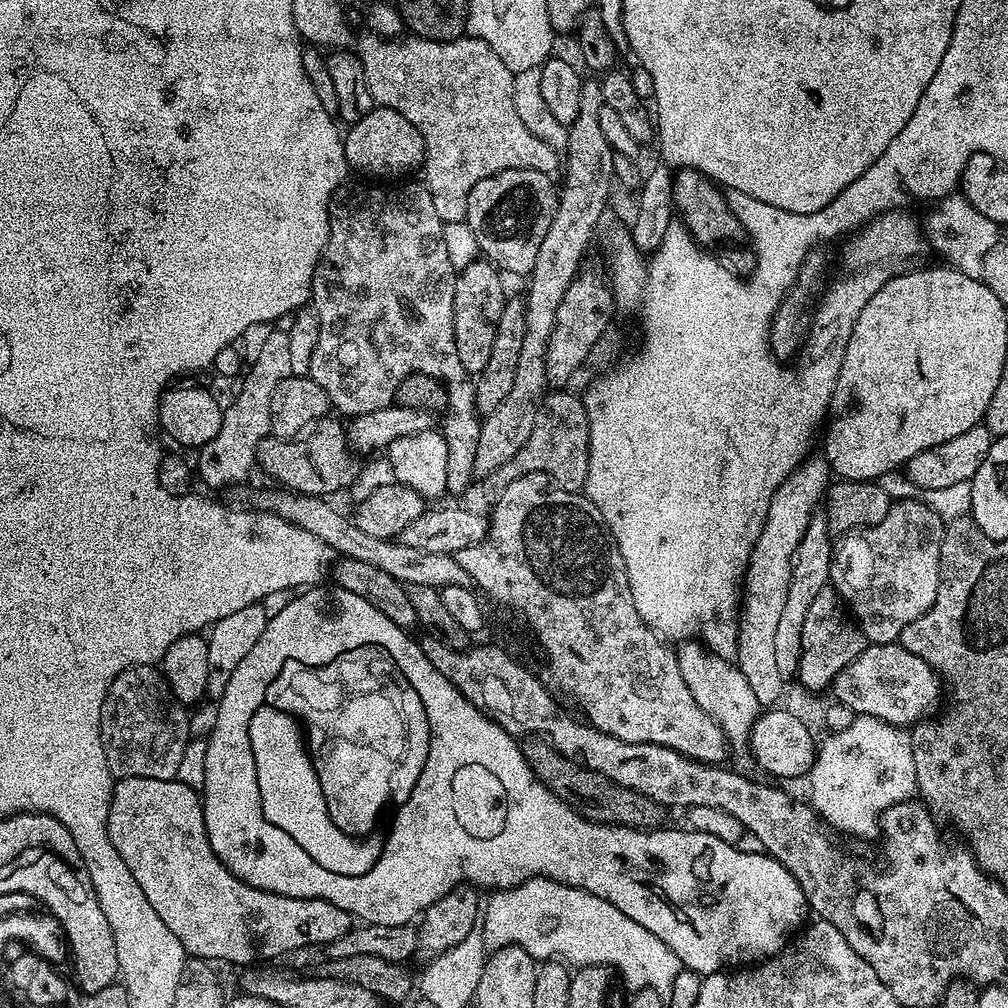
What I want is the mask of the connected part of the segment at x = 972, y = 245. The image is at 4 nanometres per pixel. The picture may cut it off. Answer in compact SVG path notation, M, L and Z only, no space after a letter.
M962 194L945 196L935 205L936 208L928 216L928 228L926 224L926 240L940 256L945 256L951 267L957 268L962 274L966 274L975 280L980 279L982 266L986 262L986 254L990 254L992 248L1001 243L1001 225L996 224L986 214L974 210L970 202Z

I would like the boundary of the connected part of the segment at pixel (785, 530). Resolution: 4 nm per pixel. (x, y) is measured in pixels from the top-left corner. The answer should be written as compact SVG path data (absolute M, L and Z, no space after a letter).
M823 451L809 453L802 463L784 480L782 486L771 496L770 509L763 522L762 532L758 536L742 585L742 597L739 620L739 642L736 647L736 663L750 682L754 696L761 707L777 705L786 682L778 674L775 661L774 639L779 617L786 606L793 560L802 534L816 514L819 500L827 493L832 480L832 471Z

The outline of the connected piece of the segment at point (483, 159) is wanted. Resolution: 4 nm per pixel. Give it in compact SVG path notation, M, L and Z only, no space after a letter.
M415 34L409 35L409 40L367 35L357 38L354 51L368 73L372 103L396 110L421 132L425 140L422 183L430 190L434 210L438 210L438 218L445 224L466 221L466 202L470 202L470 190L474 190L482 178L490 178L511 168L529 168L552 174L555 168L561 167L561 153L542 138L530 134L522 118L518 118L518 109L514 107L515 75L506 62L490 50L485 40L477 40L471 34L465 34L458 40L423 40Z

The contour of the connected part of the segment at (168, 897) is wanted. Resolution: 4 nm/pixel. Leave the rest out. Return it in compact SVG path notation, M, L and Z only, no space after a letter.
M137 776L117 779L112 789L108 833L114 850L118 850L118 854L122 854L122 862L130 866L134 882L142 886L142 894L146 894L150 906L158 910L158 918L166 922L170 934L182 942L189 957L252 966L257 961L275 961L272 960L275 956L284 956L299 948L312 948L315 944L326 946L353 928L353 916L330 902L314 898L286 898L282 894L258 890L230 874L210 846L201 793L182 781L180 778L159 780Z

